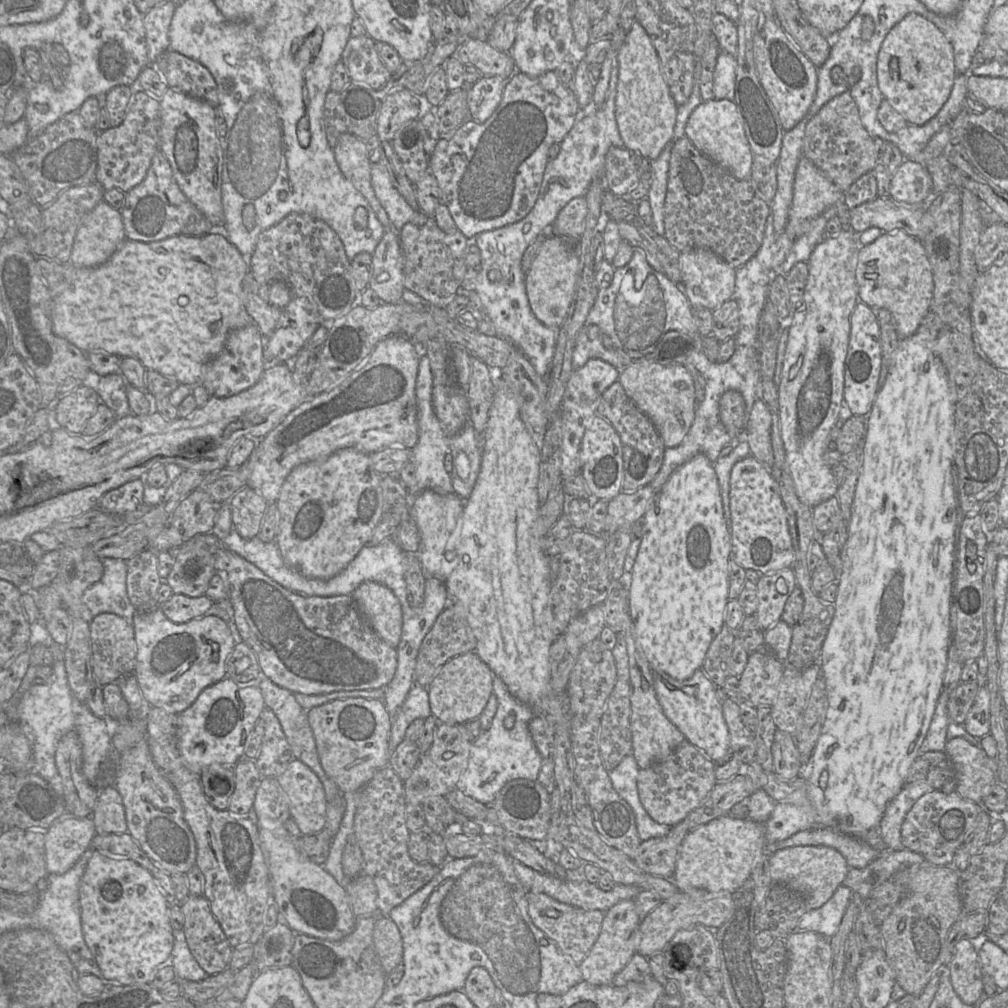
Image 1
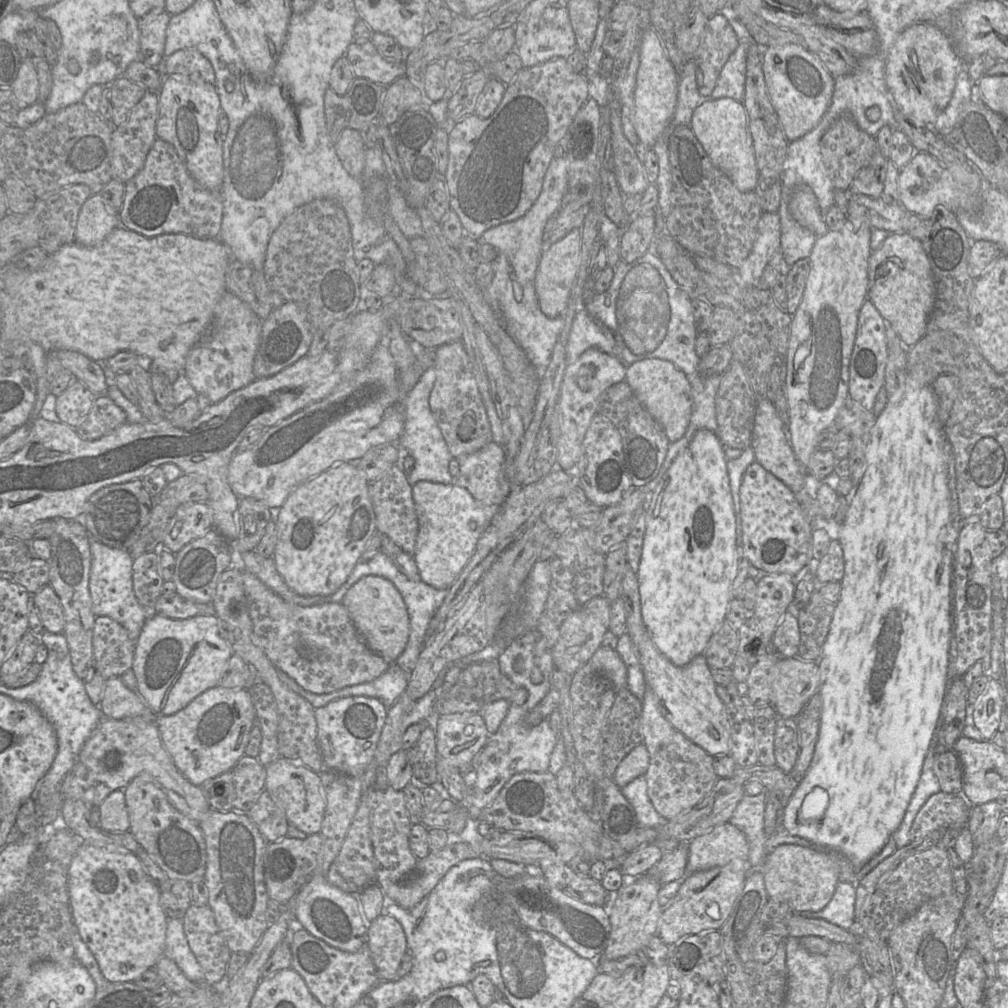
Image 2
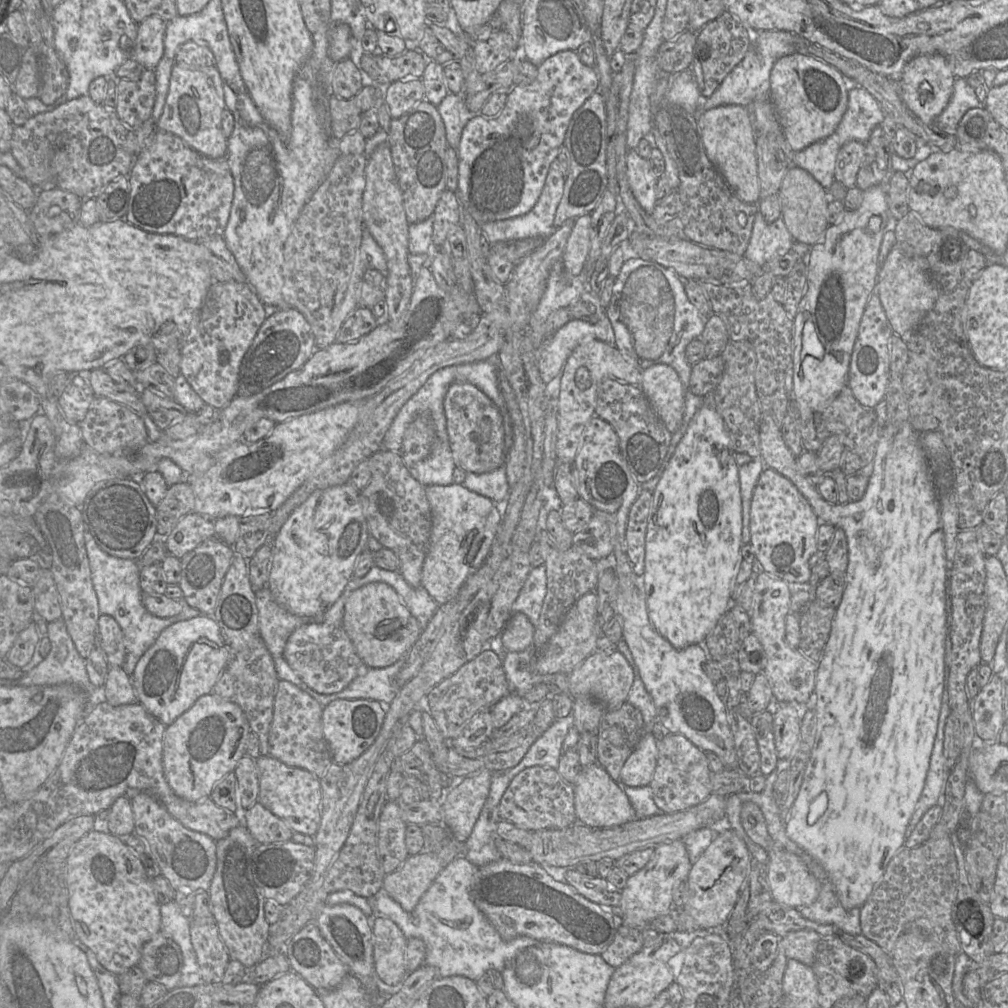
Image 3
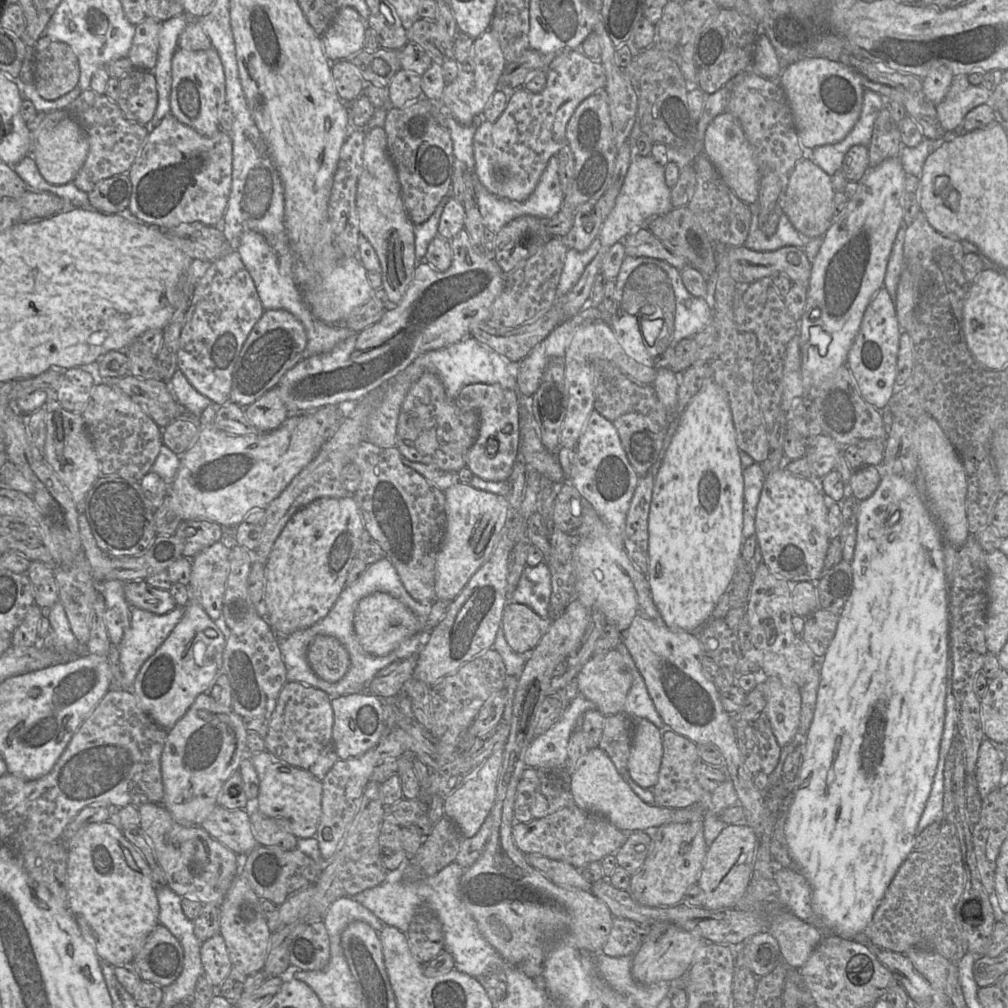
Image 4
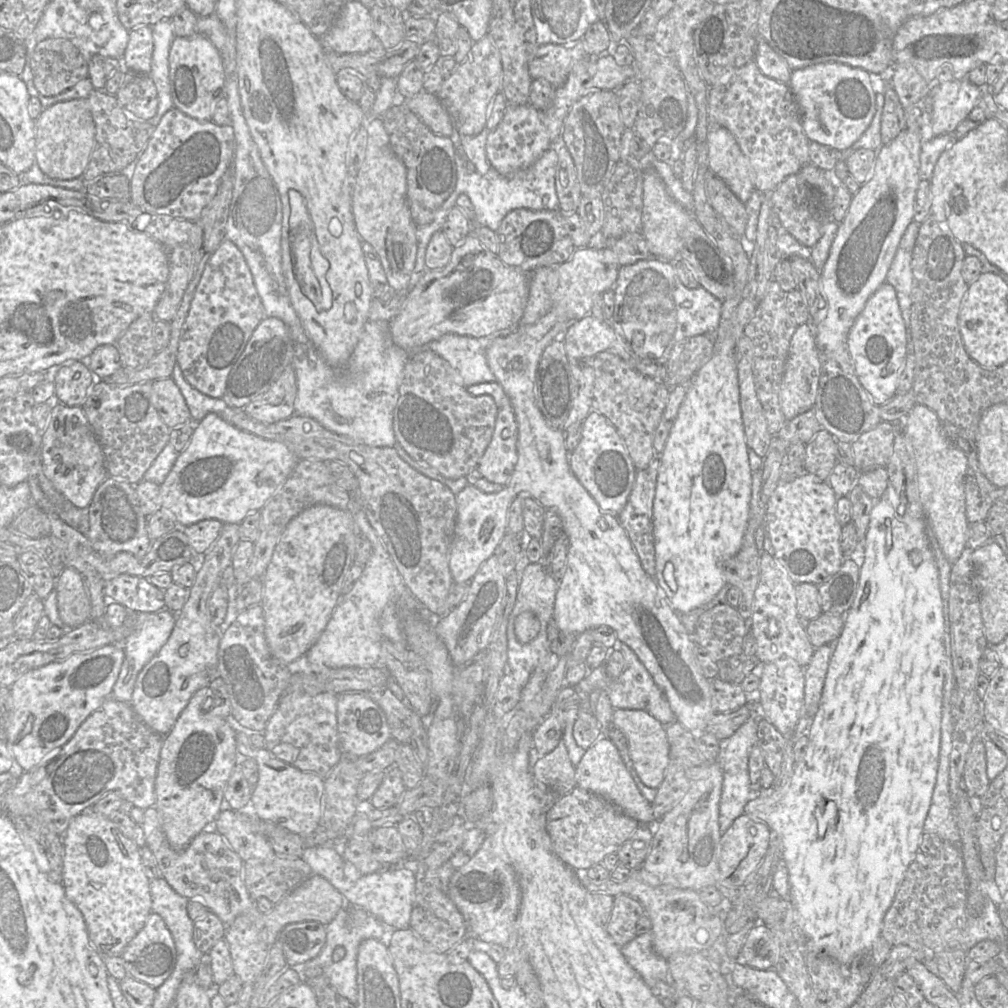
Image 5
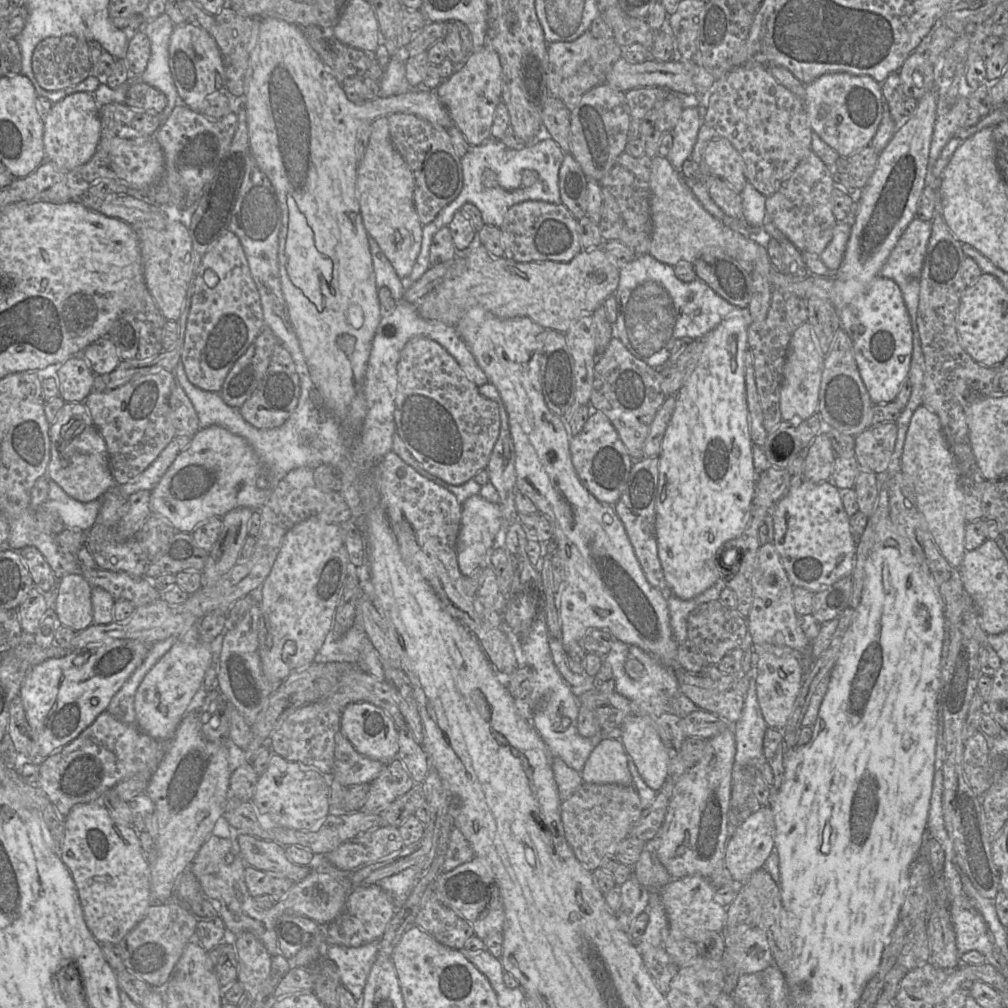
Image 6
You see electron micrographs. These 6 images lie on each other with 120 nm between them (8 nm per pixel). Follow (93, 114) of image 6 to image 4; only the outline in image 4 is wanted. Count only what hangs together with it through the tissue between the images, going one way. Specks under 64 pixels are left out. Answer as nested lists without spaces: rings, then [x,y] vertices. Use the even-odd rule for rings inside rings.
[[[67,110],[46,113],[32,135],[31,155],[42,177],[52,185],[72,182],[89,151],[89,139],[77,120]]]

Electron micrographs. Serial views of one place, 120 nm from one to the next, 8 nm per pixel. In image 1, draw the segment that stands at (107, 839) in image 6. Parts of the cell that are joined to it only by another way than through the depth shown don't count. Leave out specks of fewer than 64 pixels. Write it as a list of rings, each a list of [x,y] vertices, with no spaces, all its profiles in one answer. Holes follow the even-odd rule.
[[[94,849],[81,878],[79,900],[84,940],[104,981],[122,985],[151,983],[157,970],[170,964],[173,930],[168,916],[169,905],[149,870],[133,860],[111,858]]]

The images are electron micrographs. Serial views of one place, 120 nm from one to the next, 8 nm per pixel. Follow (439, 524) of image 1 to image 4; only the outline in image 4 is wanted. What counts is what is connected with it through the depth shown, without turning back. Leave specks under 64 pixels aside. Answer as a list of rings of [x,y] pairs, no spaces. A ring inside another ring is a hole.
[[[458,482],[444,491],[446,528],[436,557],[435,593],[440,600],[453,601],[472,575],[489,559],[497,545],[508,514],[506,496]]]

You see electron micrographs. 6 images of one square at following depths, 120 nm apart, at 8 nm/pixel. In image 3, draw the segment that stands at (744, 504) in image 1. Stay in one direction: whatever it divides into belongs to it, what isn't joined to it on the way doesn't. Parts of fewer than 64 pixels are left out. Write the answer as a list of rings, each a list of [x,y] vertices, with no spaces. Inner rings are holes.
[[[766,467],[755,486],[750,509],[750,544],[763,571],[787,583],[809,583],[809,559],[817,550],[818,517],[807,499],[785,476]]]

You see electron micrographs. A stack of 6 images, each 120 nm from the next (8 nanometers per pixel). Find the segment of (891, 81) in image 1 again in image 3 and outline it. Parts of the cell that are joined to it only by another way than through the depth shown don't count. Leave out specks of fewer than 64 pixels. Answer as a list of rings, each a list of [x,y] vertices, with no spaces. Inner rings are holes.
[[[941,54],[919,55],[904,67],[897,84],[907,109],[923,124],[931,124],[949,103],[955,76],[947,58]]]

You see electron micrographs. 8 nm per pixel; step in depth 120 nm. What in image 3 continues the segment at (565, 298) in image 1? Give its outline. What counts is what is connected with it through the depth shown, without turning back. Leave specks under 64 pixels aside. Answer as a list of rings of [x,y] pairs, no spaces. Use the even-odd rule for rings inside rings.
[[[585,214],[574,220],[561,259],[568,277],[579,275],[587,259],[591,240],[591,216]]]

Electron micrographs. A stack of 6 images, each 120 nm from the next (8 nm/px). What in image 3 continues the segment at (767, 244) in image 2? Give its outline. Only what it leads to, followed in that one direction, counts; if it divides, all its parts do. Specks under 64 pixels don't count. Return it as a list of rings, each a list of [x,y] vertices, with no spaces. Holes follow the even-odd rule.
[[[758,211],[744,257],[762,266],[776,257],[784,256],[791,250],[794,241],[781,216],[767,223]]]

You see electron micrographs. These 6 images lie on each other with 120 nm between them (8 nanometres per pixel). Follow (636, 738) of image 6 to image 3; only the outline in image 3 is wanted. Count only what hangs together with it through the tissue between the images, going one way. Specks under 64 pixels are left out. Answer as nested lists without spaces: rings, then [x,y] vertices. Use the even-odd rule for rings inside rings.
[[[647,730],[621,769],[620,781],[630,787],[650,784],[658,759],[658,737]]]

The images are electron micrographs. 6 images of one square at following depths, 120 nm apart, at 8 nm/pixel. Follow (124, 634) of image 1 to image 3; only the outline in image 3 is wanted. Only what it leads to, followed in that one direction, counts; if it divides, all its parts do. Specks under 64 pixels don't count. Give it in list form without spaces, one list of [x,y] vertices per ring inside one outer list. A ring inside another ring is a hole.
[[[100,614],[97,630],[109,666],[122,666],[125,658],[124,635],[117,621],[110,615]]]

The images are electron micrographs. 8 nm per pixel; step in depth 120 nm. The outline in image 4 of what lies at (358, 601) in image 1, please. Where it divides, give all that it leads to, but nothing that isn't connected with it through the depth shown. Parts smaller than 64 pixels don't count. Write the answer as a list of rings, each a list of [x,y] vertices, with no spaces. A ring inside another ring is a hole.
[[[375,592],[360,600],[354,615],[354,630],[362,648],[369,654],[384,656],[417,633],[430,633],[444,618],[450,603],[448,600],[435,600],[430,614],[420,617],[414,614],[398,599],[385,592]]]

